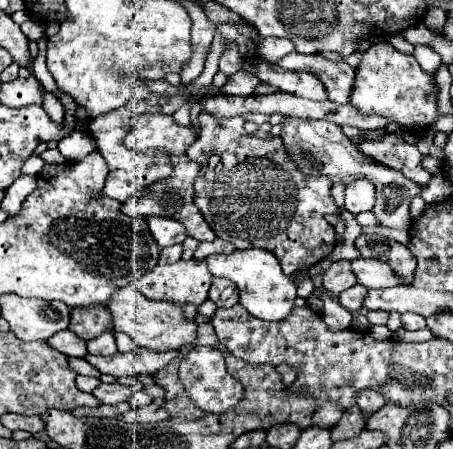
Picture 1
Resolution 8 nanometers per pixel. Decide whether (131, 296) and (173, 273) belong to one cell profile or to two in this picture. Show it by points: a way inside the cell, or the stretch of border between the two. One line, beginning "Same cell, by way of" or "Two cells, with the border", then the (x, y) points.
Two cells, with the border (135, 283), (138, 290), (150, 300), (169, 301), (169, 303), (176, 304), (192, 303), (198, 307)

